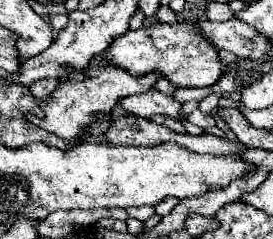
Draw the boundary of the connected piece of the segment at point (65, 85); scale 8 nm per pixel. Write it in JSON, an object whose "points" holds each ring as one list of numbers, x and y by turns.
{"points":[[99,58,95,64,87,66,83,80,59,80,57,88,49,94,49,100,39,102,39,108,43,110,43,118,39,118,35,114,27,114,27,120,47,132,53,132,55,136,59,136,63,140,79,140,83,134,87,134,91,124,97,122,95,116,99,112,111,114,117,108,119,100,123,100,131,94,147,92,159,78,161,78,159,72,131,76,127,70]]}

